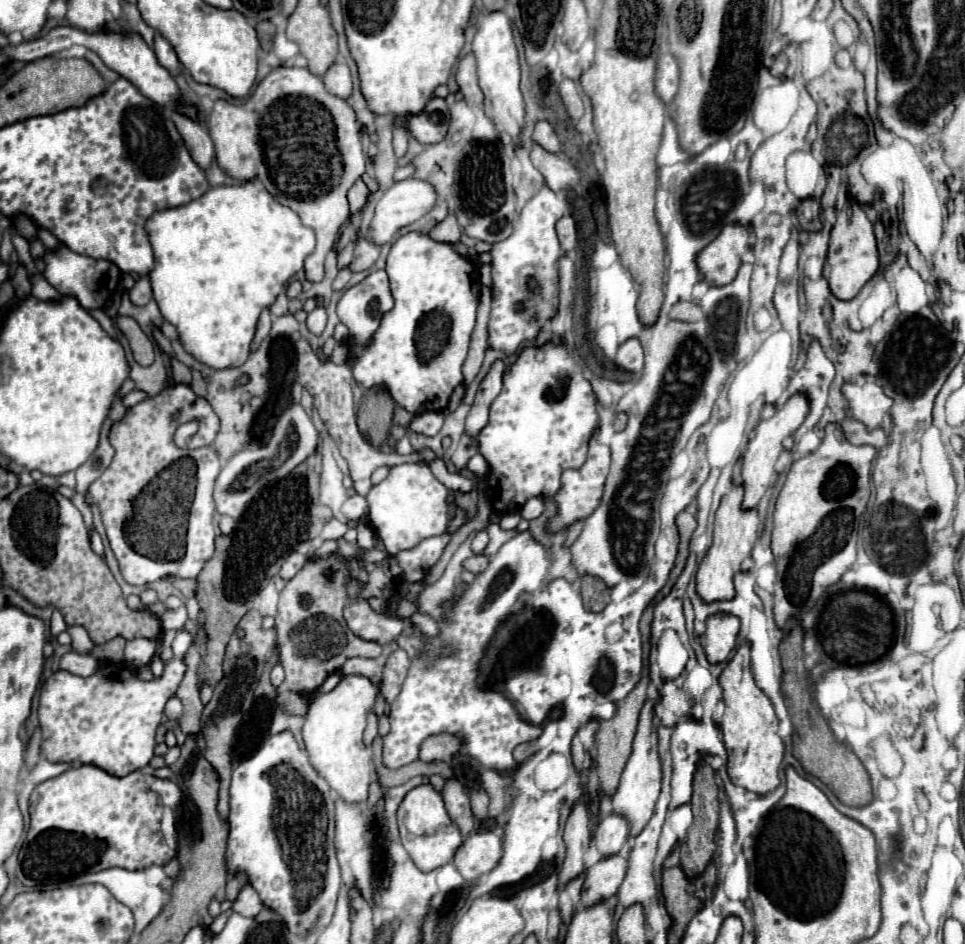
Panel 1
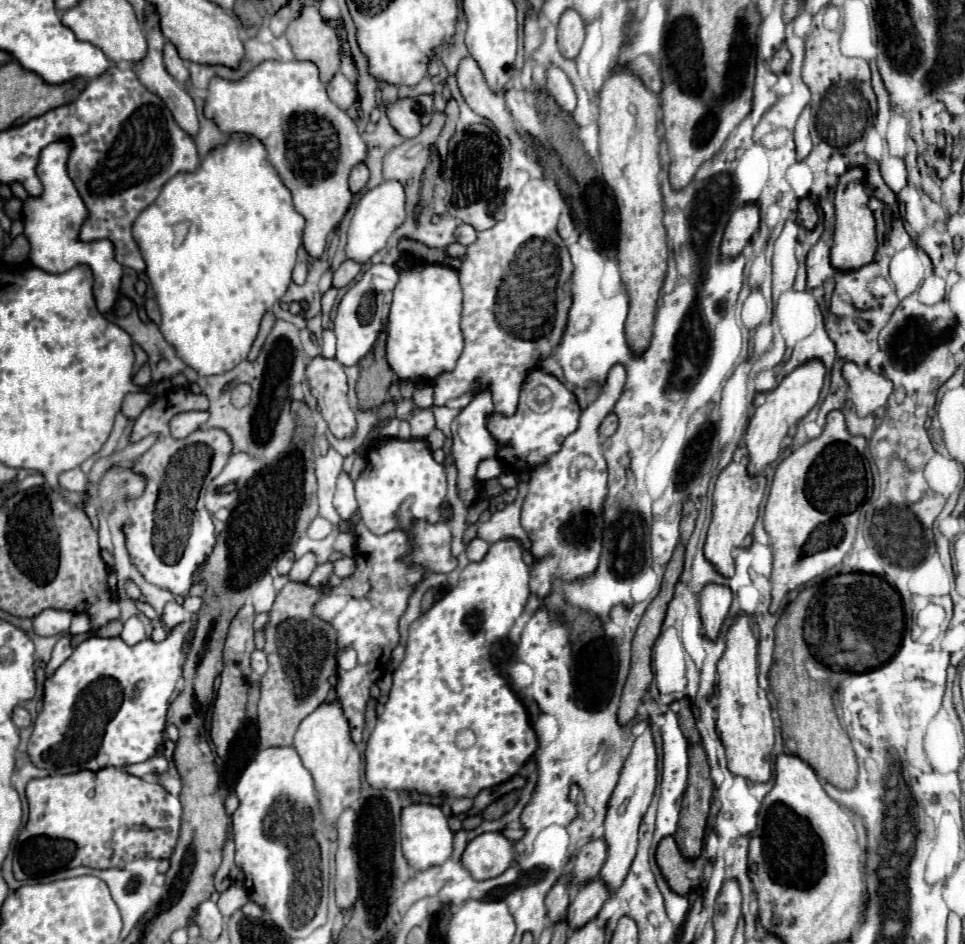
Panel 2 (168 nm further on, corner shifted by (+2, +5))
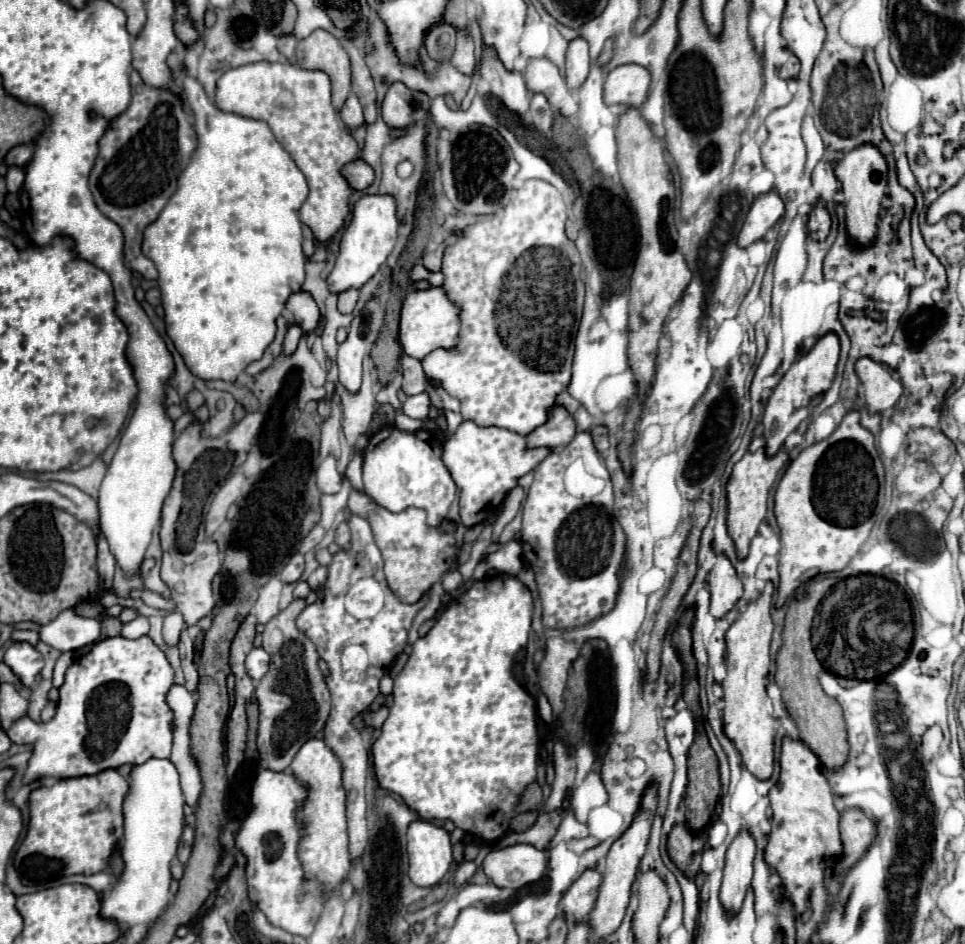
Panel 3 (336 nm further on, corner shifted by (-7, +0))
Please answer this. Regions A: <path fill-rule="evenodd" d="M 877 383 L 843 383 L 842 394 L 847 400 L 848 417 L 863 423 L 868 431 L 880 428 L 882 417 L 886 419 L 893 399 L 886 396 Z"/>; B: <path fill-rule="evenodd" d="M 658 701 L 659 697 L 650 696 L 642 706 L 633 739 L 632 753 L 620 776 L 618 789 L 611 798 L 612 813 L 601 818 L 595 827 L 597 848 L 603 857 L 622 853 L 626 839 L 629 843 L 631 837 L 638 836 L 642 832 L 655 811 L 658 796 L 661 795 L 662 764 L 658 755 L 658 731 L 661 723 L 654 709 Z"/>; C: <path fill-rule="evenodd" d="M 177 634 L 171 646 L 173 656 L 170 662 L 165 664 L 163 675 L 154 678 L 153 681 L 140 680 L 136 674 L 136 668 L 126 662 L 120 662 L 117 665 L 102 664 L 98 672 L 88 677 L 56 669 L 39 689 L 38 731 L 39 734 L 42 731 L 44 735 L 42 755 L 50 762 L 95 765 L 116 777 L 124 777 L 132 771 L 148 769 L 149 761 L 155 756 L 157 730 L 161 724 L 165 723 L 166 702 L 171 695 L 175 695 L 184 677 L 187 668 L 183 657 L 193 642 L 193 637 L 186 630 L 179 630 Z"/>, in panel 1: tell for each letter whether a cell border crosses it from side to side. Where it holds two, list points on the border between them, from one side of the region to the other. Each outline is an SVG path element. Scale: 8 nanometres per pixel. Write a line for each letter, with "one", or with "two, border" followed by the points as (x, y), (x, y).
A: one
B: two, border (612, 812), (621, 814), (627, 820), (631, 836)
C: one

